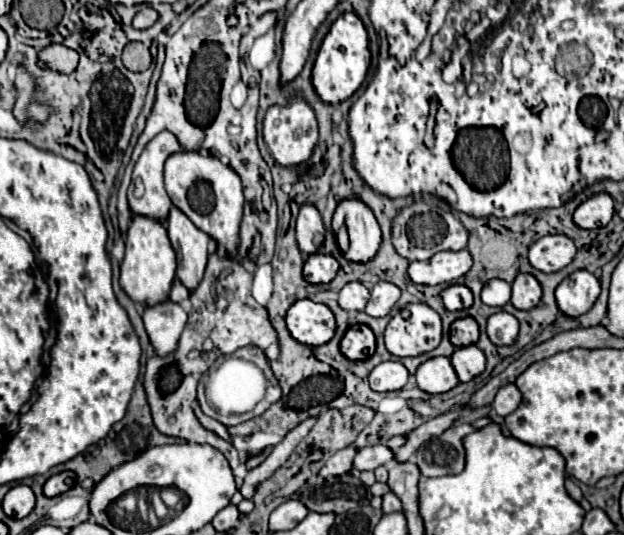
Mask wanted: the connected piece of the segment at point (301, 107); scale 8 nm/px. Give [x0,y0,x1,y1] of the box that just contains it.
[262,96,318,168]

